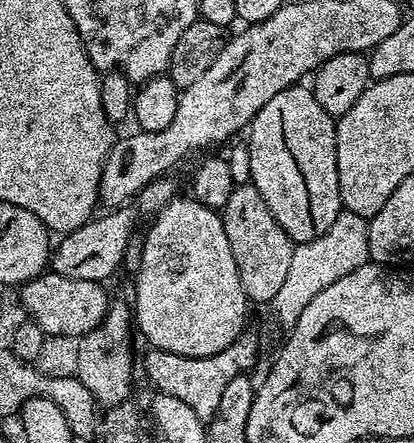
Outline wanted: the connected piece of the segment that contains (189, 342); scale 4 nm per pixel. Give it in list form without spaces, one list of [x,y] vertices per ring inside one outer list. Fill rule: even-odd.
[[[177,196],[167,202],[162,209],[156,211],[151,219],[152,227],[147,228],[144,235],[145,247],[142,248],[141,270],[134,276],[136,282],[136,306],[134,302],[134,322],[144,333],[144,338],[149,347],[174,352],[178,356],[214,356],[214,352],[222,352],[245,329],[244,317],[248,314],[250,303],[248,297],[242,292],[242,280],[238,280],[238,264],[234,264],[234,252],[230,252],[230,240],[226,240],[226,228],[223,217],[217,211],[206,208],[206,204],[198,204],[191,196]]]

